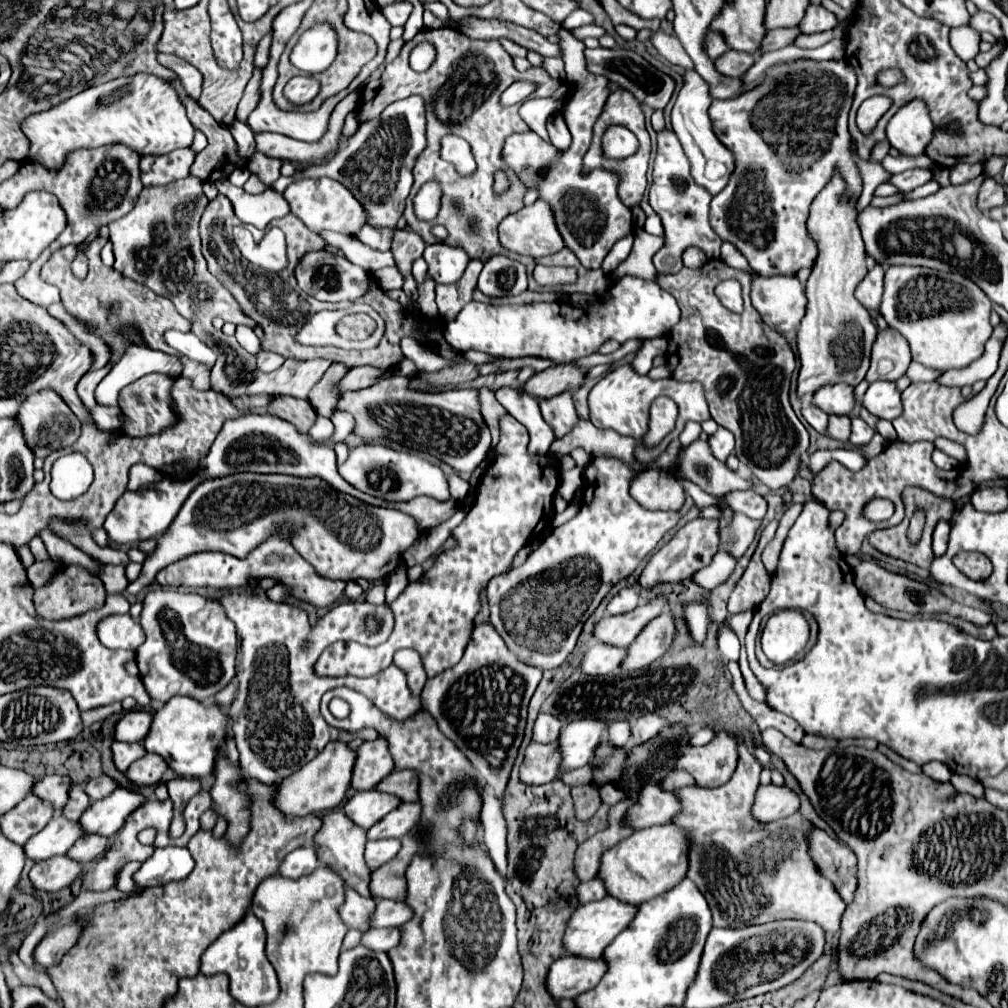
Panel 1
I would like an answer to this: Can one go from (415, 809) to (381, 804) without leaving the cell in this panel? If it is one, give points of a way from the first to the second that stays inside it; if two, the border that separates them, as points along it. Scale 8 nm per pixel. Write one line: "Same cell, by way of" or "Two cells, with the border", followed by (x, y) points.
Two cells, with the border (366, 831), (371, 826), (379, 823), (389, 812), (396, 810), (397, 806), (400, 806), (402, 803)

